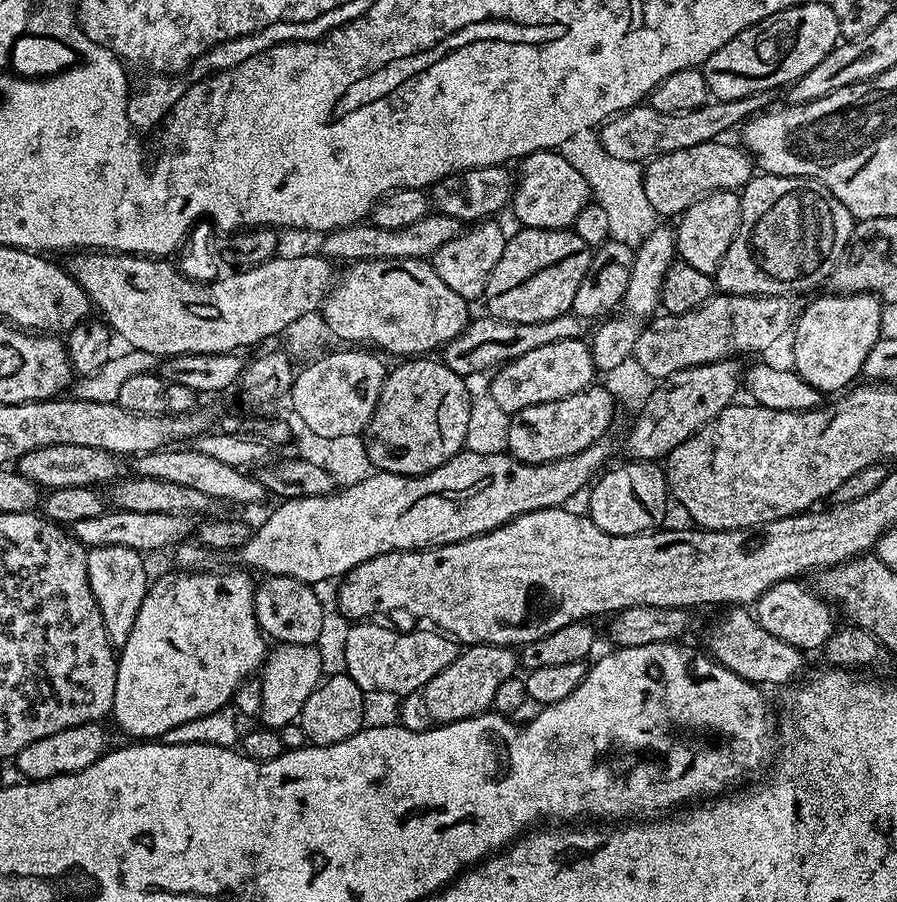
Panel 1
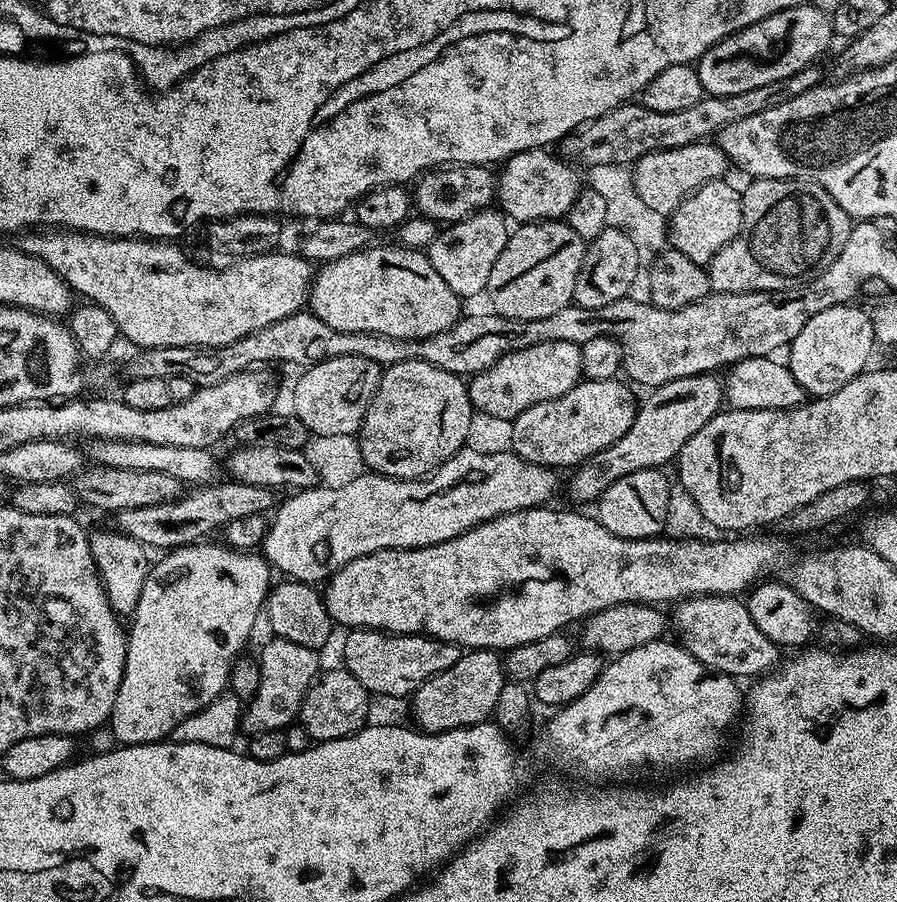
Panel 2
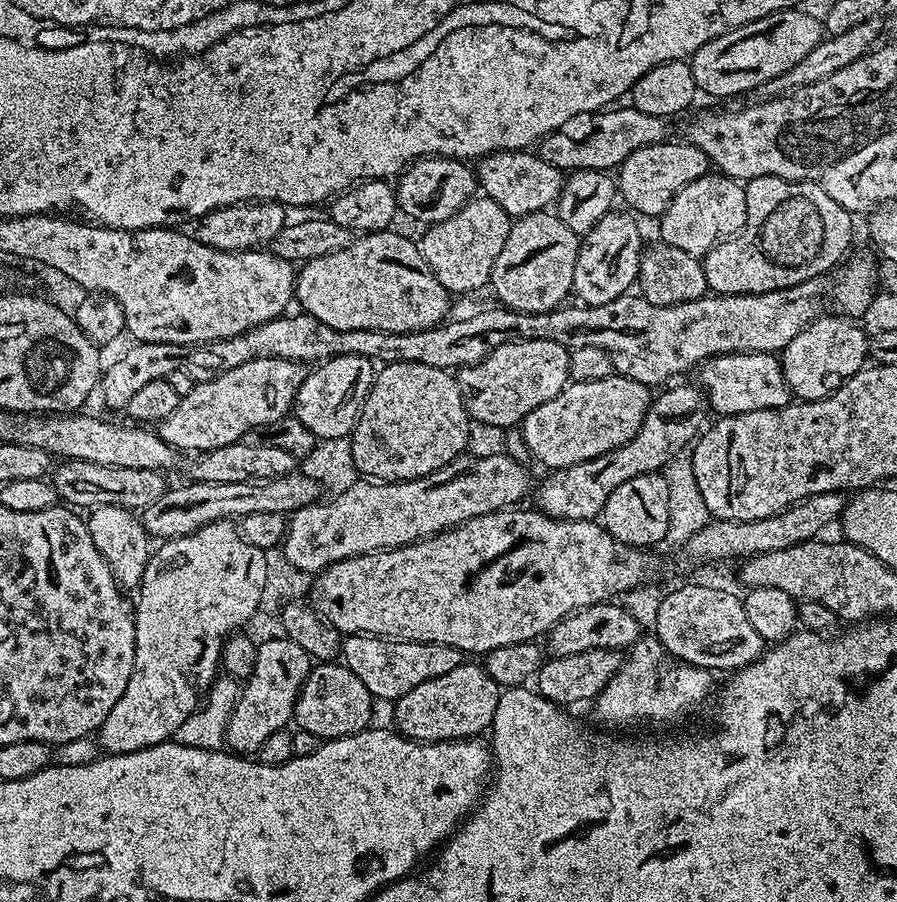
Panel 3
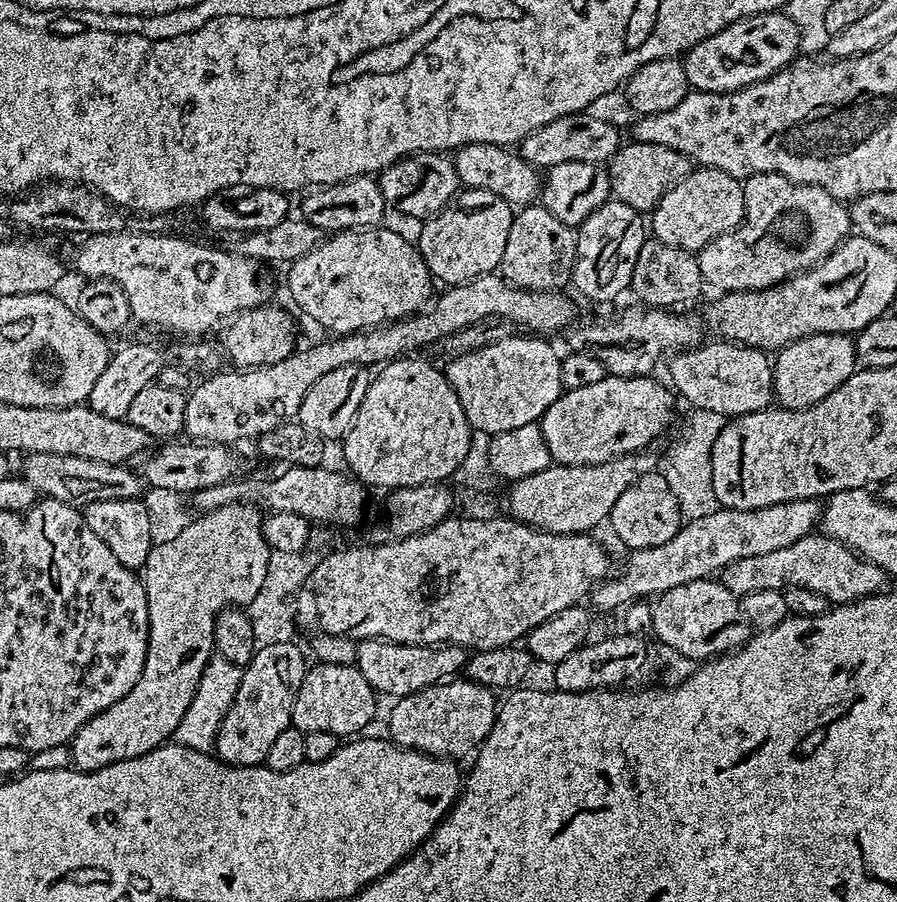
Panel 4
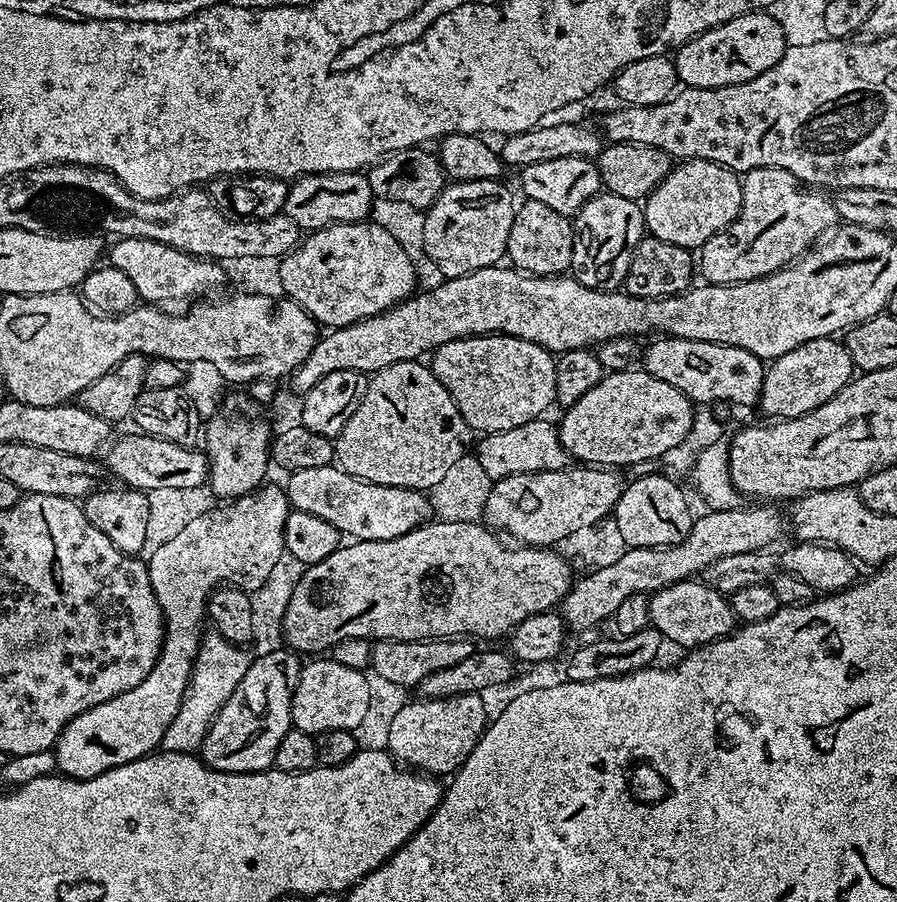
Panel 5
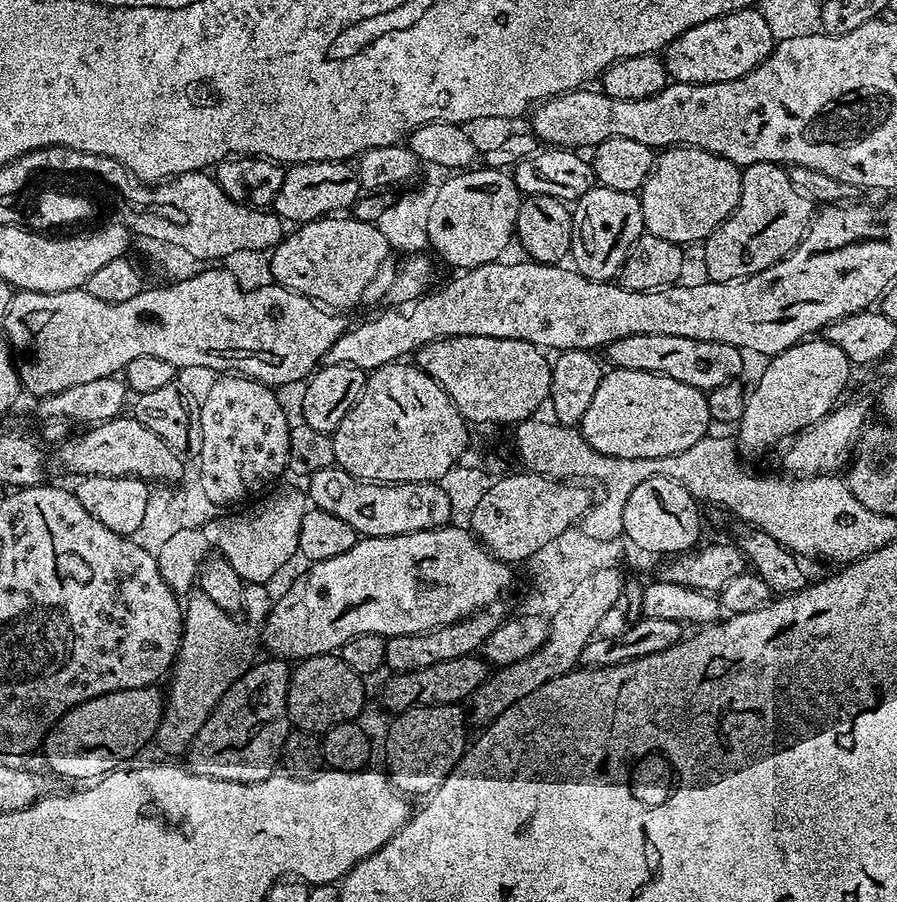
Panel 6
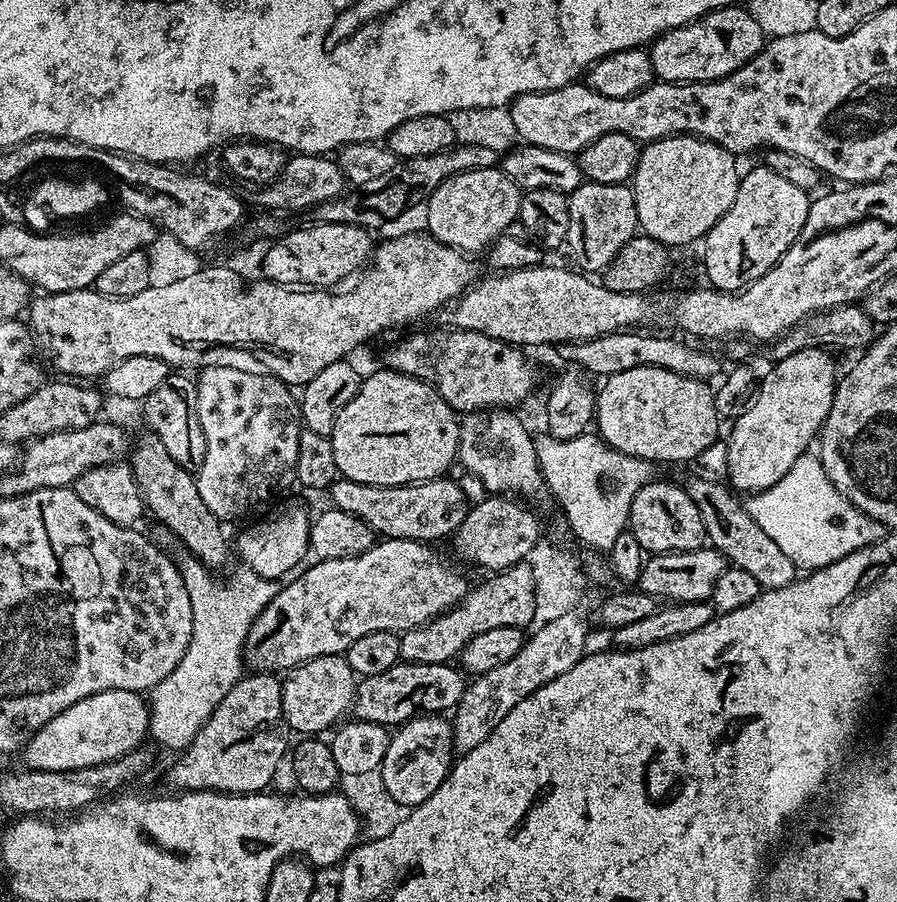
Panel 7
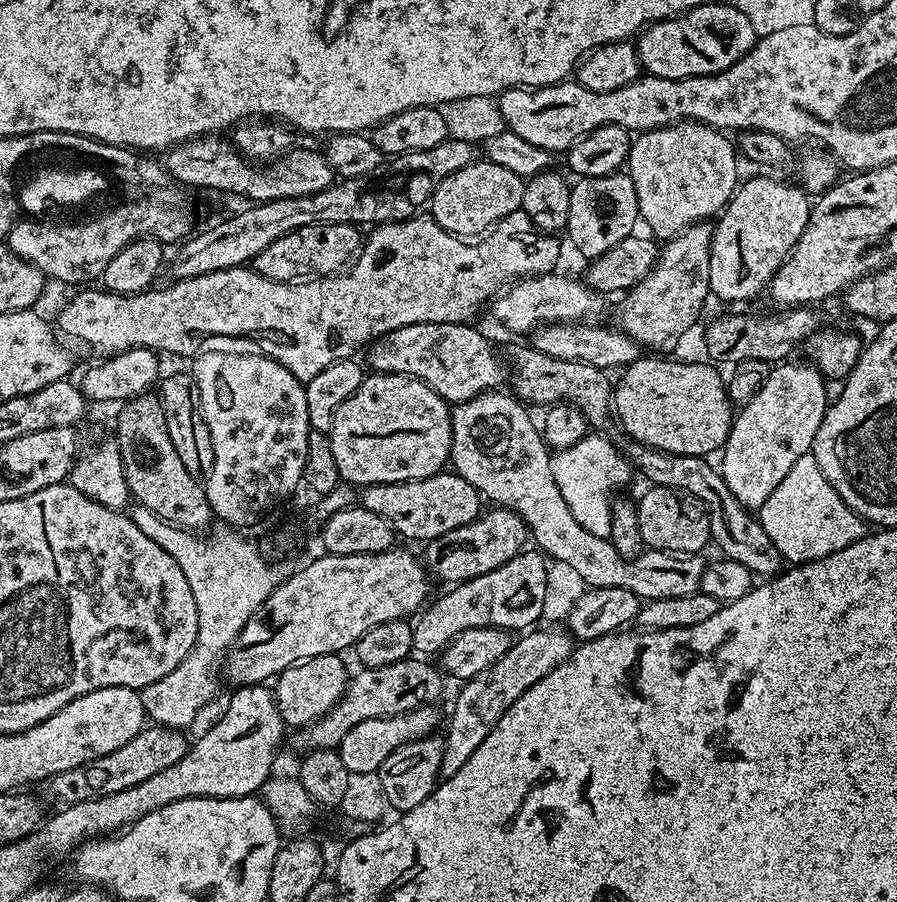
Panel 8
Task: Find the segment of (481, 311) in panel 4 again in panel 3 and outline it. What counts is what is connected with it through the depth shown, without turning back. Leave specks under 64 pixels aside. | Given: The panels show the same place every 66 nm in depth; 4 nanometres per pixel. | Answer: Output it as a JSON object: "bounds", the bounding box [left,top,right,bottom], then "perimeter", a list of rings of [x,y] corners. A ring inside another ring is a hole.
{"bounds":[159,358,305,454],"perimeter":[[[258,358],[242,362],[242,366],[234,366],[213,380],[196,382],[189,393],[181,396],[174,414],[159,421],[160,436],[170,447],[185,448],[188,454],[243,441],[246,430],[266,426],[266,422],[278,422],[278,418],[293,411],[305,375],[305,365],[298,360]]]}

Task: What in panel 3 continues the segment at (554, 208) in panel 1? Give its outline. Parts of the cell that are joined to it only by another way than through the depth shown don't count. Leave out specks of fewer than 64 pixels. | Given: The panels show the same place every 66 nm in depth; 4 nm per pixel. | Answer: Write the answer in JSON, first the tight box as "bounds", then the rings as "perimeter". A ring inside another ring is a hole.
{"bounds":[474,150,566,218],"perimeter":[[[513,150],[510,152],[491,152],[475,161],[474,171],[479,191],[490,197],[509,218],[519,218],[551,209],[560,196],[566,179],[561,169],[550,166],[535,151]]]}

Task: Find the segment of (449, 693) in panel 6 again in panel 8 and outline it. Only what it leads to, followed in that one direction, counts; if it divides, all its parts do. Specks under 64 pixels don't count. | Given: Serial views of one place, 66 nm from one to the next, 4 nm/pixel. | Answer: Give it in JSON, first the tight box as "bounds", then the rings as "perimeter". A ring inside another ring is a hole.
{"bounds":[291,658,446,754],"perimeter":[[[409,658],[402,662],[390,662],[390,666],[374,666],[373,668],[360,668],[359,671],[349,679],[346,690],[342,698],[331,708],[322,718],[310,722],[304,728],[295,729],[291,733],[292,744],[297,748],[300,754],[316,750],[339,749],[342,738],[358,726],[358,722],[366,722],[370,718],[390,718],[398,714],[406,714],[415,708],[426,708],[435,705],[436,699],[444,692],[444,683],[446,677],[435,663],[429,662],[424,658]]]}

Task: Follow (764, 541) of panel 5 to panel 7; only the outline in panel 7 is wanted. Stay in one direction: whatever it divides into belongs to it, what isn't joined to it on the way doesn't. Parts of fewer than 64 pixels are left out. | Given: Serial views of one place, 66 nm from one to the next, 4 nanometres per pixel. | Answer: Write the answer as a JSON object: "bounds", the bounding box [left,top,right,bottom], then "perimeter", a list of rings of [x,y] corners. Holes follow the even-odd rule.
{"bounds":[450,610,589,753],"perimeter":[[[580,610],[561,614],[533,632],[533,636],[531,633],[525,639],[522,650],[518,650],[510,662],[497,666],[494,670],[486,670],[486,674],[475,677],[465,687],[462,698],[450,716],[452,747],[457,753],[469,752],[474,750],[474,746],[486,742],[486,738],[490,738],[494,731],[494,726],[498,726],[498,722],[502,722],[502,718],[506,718],[506,714],[510,714],[510,710],[522,702],[522,698],[534,694],[534,690],[546,686],[546,682],[554,682],[558,674],[566,674],[570,666],[574,666],[586,655],[589,647],[588,620]]]}

